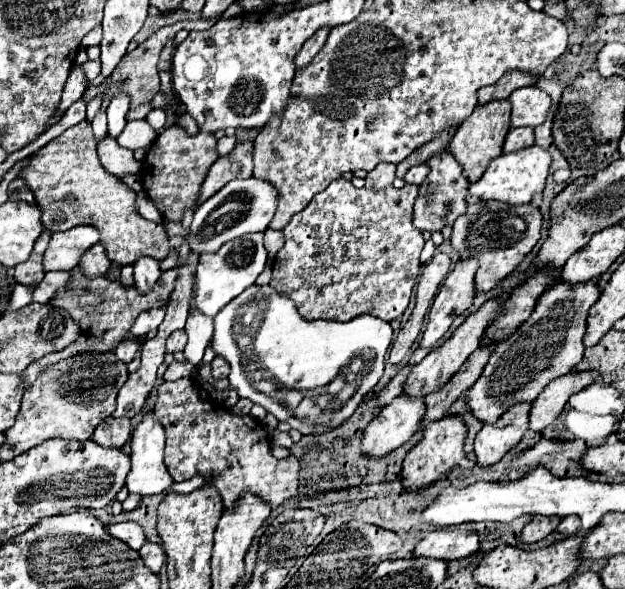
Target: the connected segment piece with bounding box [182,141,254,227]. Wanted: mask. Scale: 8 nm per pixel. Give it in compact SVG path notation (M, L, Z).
M250 141L238 143L228 157L216 159L216 163L210 167L210 171L208 171L208 175L204 179L204 185L200 189L200 195L198 195L194 207L184 211L184 217L182 217L182 225L184 227L190 227L192 213L196 211L196 207L200 203L204 203L206 199L210 199L228 181L232 181L232 179L246 179L246 177L252 175L252 147L254 145Z

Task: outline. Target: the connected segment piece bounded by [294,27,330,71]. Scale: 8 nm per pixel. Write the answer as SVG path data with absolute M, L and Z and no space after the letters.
M322 27L322 29L318 29L304 45L302 45L302 49L300 49L300 53L294 57L294 65L296 65L296 71L300 71L302 67L306 67L310 61L312 61L312 57L320 51L320 47L324 45L324 41L326 41L326 37L328 37L328 27Z

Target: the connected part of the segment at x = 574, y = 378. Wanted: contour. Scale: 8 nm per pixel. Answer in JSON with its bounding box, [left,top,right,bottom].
[530,371,598,431]

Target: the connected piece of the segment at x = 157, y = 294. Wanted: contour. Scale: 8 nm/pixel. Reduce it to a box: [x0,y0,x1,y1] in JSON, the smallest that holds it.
[48,265,176,351]

